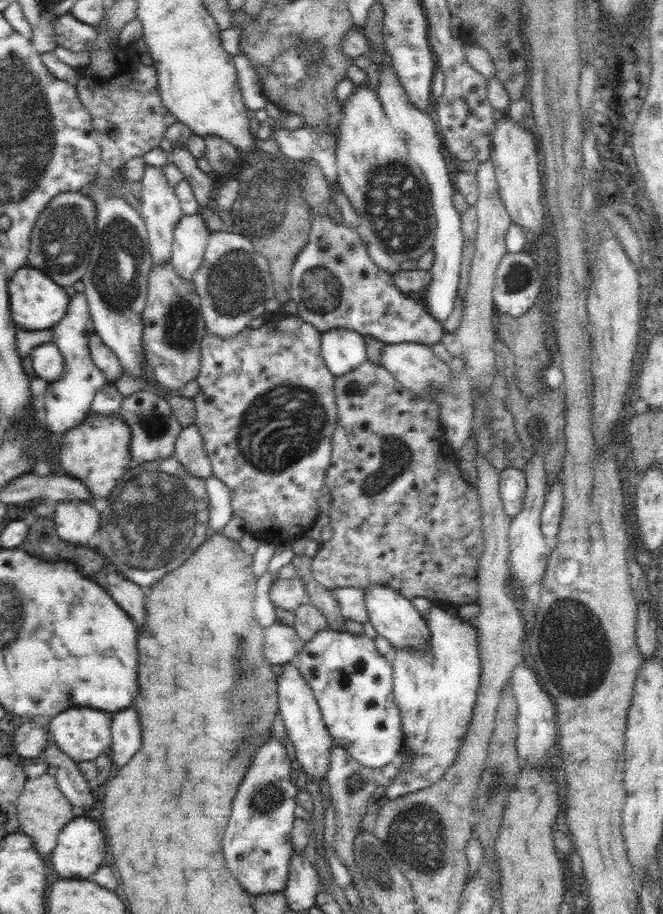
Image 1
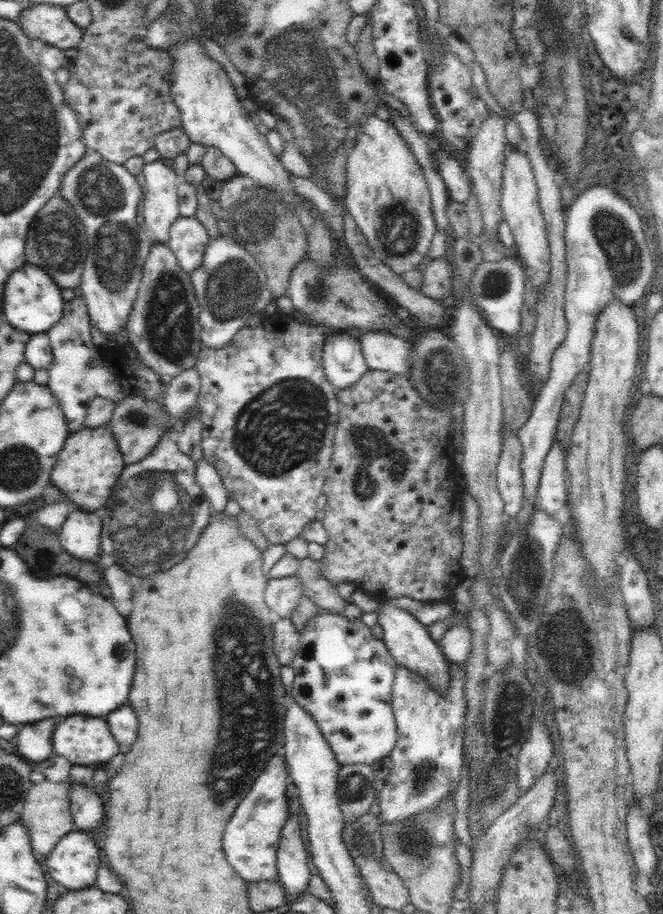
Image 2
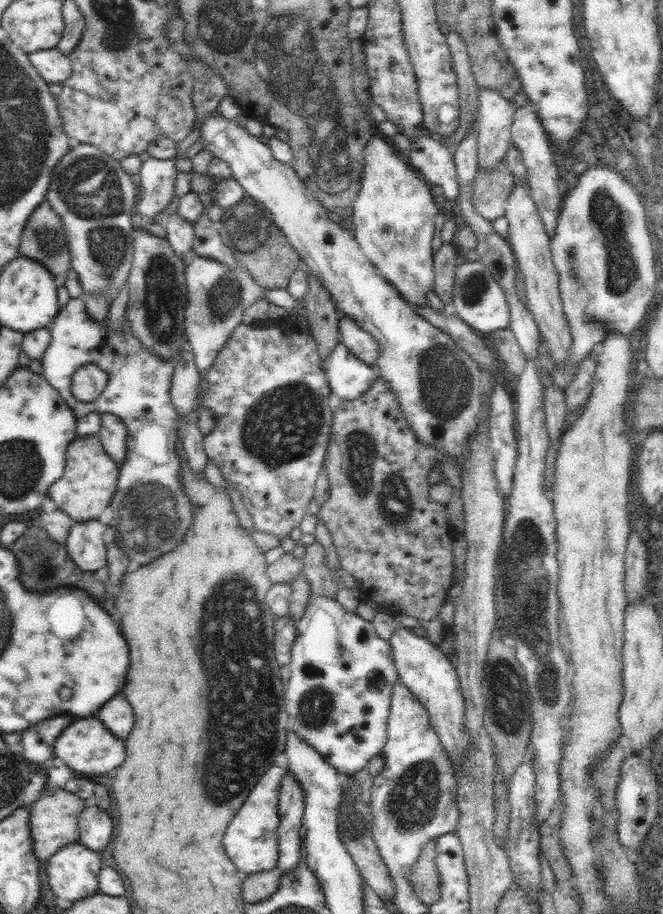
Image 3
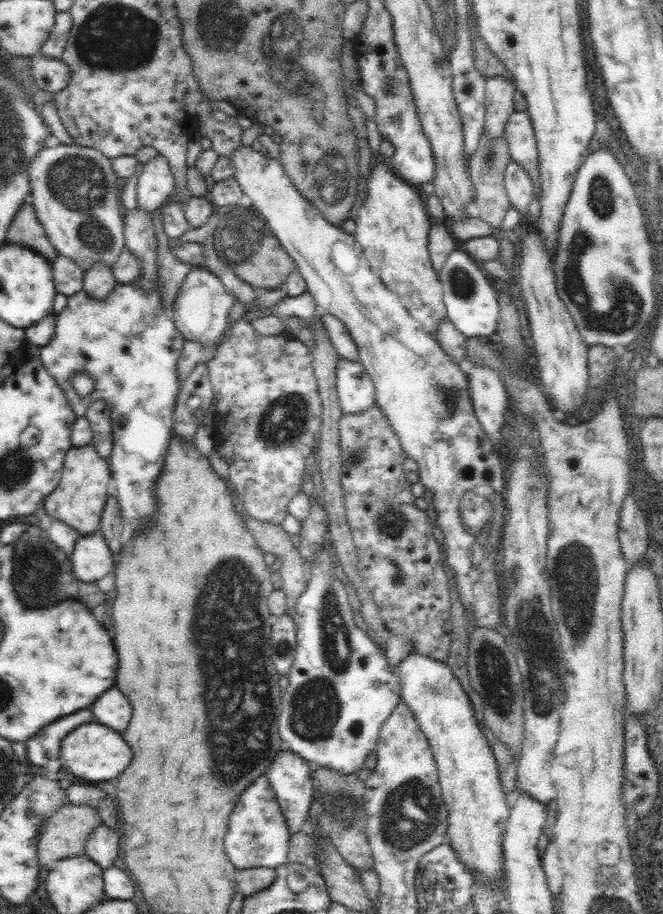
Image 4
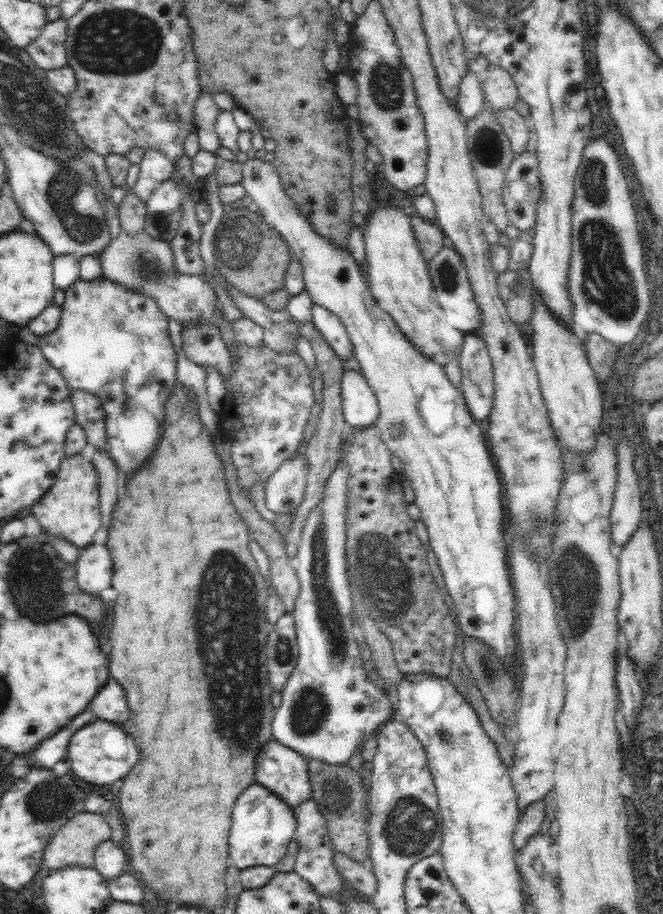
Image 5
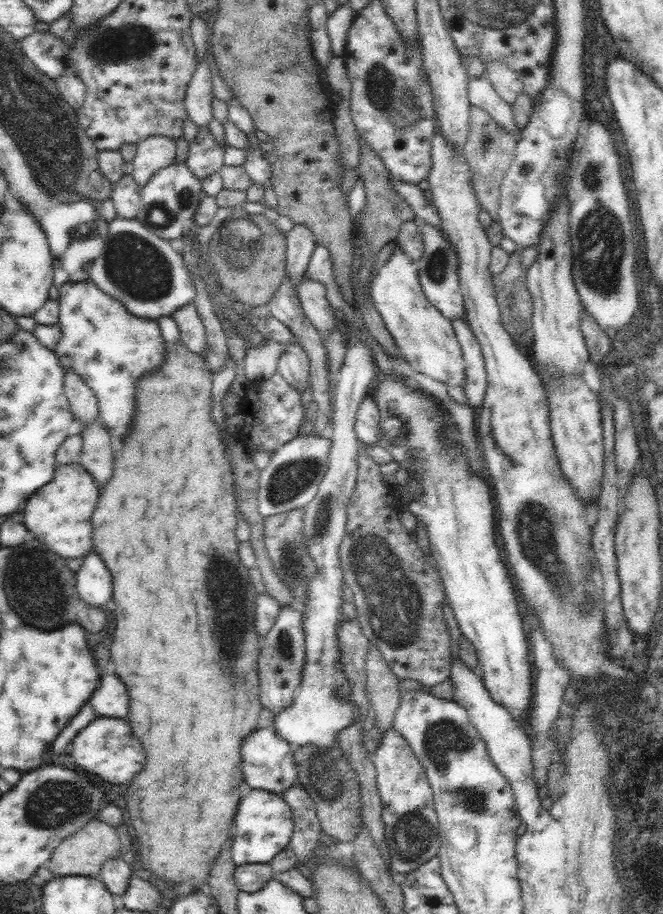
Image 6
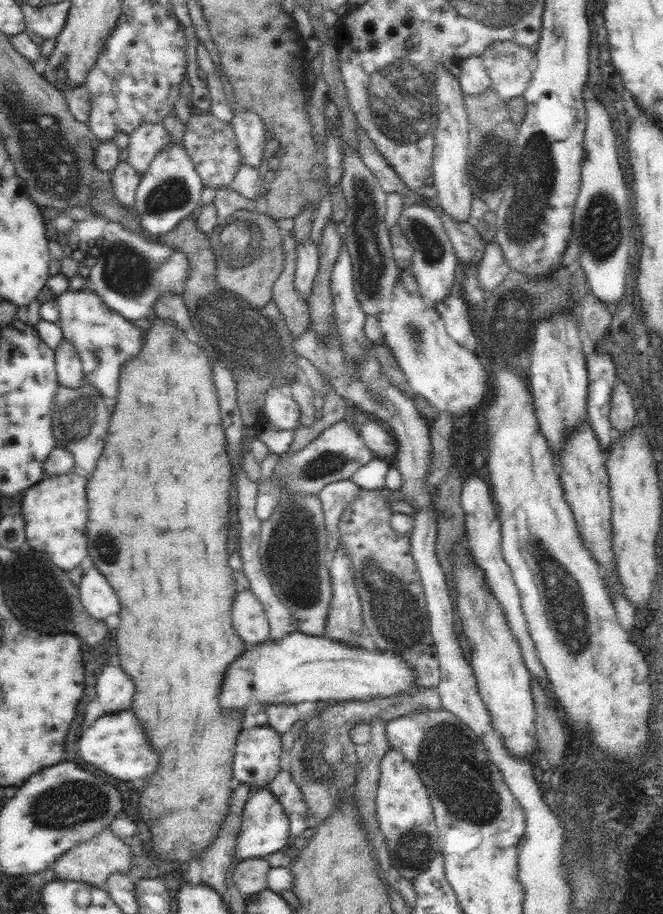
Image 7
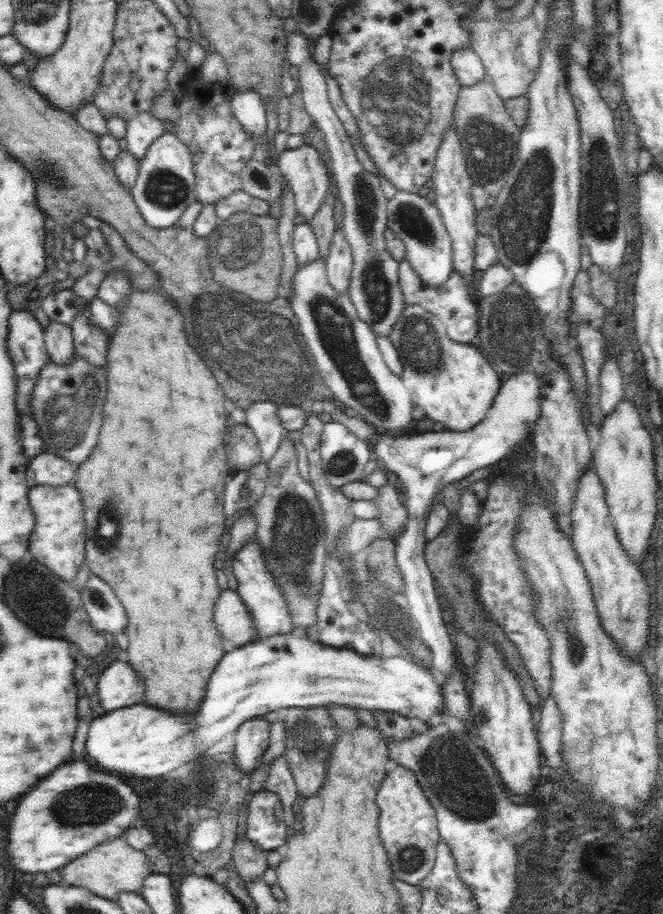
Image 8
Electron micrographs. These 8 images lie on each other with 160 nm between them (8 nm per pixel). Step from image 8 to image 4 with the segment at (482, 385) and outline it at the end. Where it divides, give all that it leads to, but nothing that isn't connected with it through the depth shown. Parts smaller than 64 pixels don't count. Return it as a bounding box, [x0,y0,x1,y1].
[353,156,447,336]

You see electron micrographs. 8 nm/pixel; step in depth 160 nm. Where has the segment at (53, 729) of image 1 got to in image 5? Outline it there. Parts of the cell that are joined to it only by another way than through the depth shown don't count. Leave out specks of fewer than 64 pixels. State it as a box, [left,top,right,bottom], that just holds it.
[68,722,138,784]

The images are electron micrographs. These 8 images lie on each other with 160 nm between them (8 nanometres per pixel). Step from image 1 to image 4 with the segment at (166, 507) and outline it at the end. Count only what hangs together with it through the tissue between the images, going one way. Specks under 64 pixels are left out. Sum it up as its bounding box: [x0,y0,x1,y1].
[40,281,185,530]

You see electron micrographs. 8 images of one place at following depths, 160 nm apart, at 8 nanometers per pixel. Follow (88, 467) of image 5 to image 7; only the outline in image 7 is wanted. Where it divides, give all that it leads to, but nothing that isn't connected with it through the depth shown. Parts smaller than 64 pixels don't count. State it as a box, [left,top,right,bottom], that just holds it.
[21,470,89,570]

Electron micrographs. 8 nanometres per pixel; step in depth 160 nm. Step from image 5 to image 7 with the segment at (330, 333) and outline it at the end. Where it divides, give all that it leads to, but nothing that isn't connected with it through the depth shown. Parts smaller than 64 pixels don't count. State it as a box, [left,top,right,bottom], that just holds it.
[295,238,319,303]

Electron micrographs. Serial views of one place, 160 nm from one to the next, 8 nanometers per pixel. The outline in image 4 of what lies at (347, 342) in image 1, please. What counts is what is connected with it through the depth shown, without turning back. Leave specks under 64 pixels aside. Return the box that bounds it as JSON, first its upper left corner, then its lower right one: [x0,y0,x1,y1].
[335,357,376,414]

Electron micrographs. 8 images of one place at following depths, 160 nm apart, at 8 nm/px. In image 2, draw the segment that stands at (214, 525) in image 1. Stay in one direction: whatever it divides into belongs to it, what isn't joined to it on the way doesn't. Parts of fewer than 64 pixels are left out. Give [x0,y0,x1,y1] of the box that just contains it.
[196,457,229,515]

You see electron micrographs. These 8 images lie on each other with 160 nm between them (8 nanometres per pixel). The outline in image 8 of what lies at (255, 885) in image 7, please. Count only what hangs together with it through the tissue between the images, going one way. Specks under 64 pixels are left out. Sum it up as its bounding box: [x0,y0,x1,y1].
[232,835,269,882]

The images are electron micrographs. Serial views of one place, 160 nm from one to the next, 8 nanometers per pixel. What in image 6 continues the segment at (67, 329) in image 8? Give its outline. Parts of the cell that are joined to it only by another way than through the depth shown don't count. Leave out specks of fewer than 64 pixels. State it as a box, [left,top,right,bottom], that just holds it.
[63,369,99,425]

